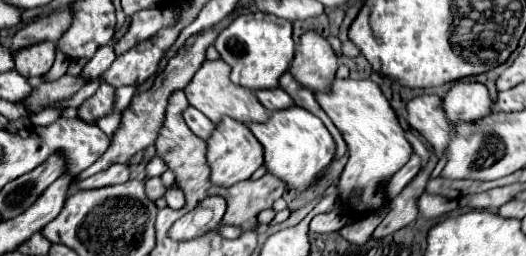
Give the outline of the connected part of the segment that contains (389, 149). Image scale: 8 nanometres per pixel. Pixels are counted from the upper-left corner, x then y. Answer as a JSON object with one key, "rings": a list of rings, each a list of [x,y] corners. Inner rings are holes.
{"rings":[[[334,79],[332,91],[316,93],[316,101],[342,131],[342,137],[348,145],[348,163],[336,185],[338,199],[348,209],[348,215],[354,221],[378,213],[388,205],[386,187],[390,179],[400,167],[406,165],[406,161],[414,153],[396,111],[390,107],[388,99],[374,81]]]}

